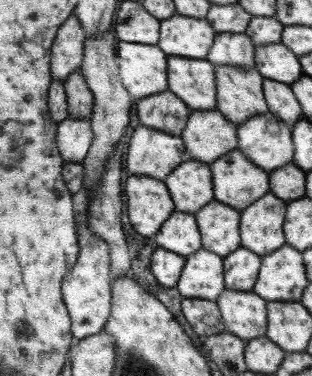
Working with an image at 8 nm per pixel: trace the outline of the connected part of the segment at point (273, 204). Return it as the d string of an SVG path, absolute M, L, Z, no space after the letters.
M268 193L261 200L241 211L241 247L253 250L259 257L277 252L286 244L285 219L287 203L275 194Z

